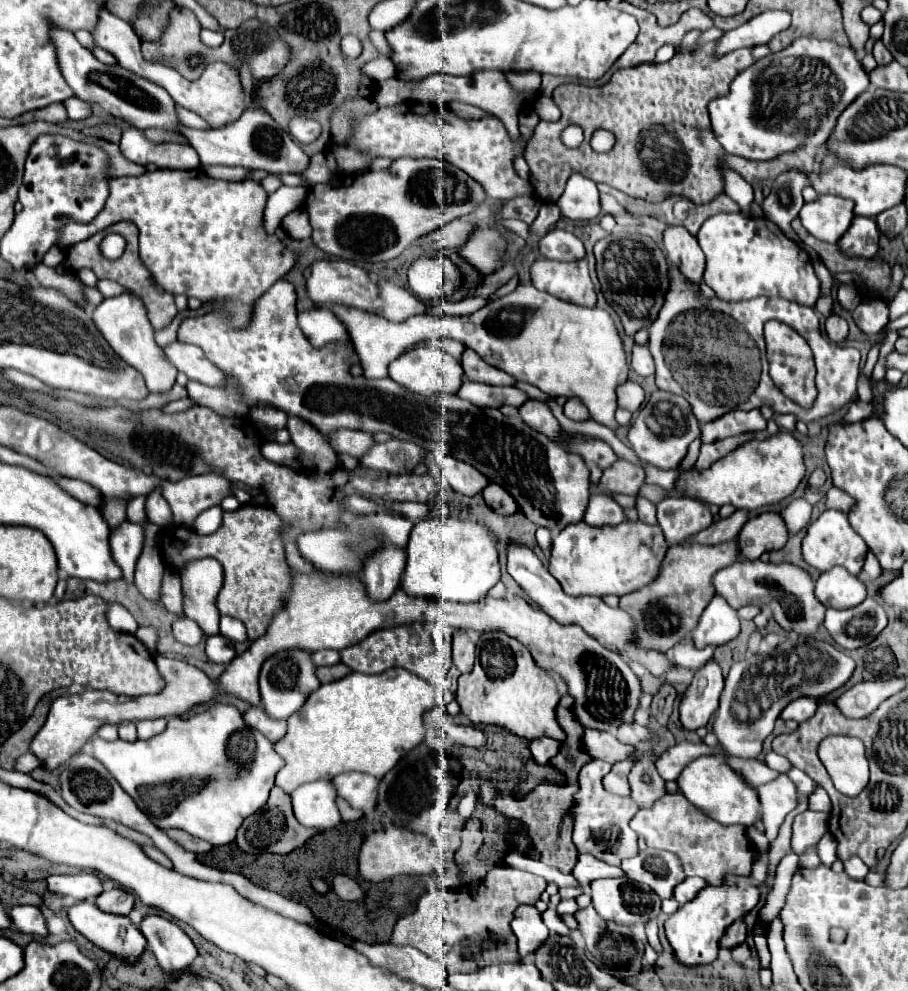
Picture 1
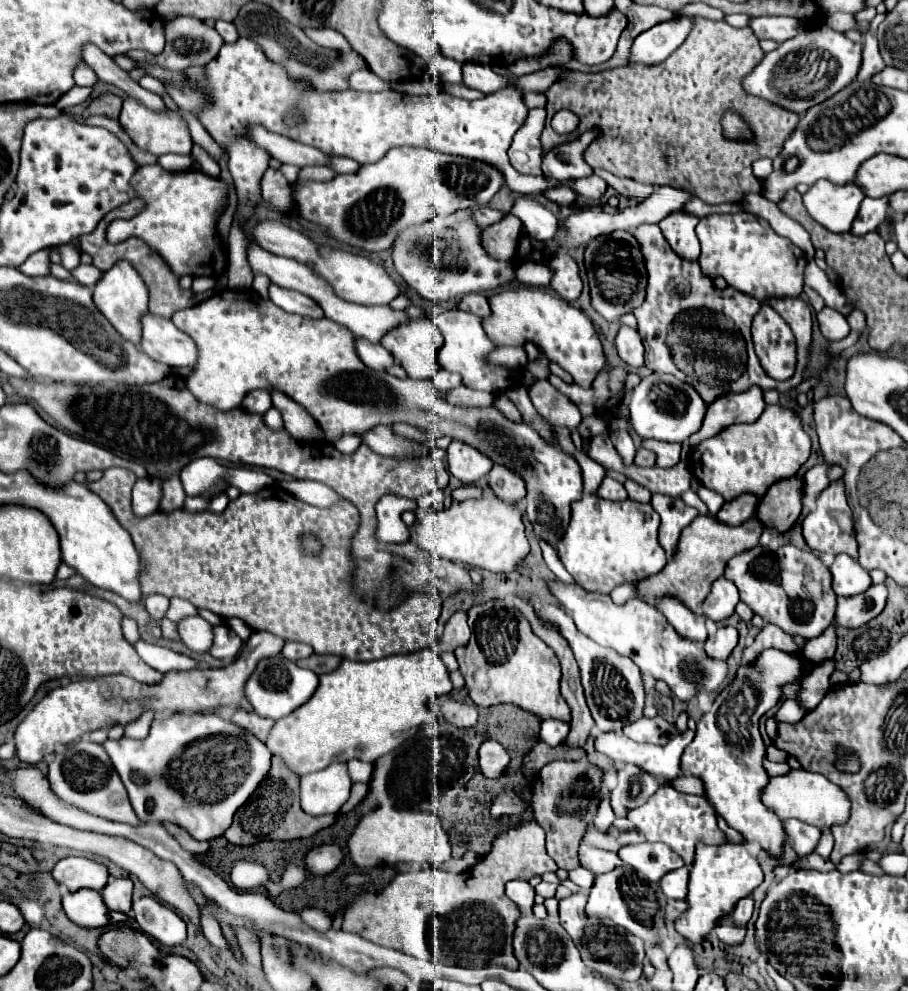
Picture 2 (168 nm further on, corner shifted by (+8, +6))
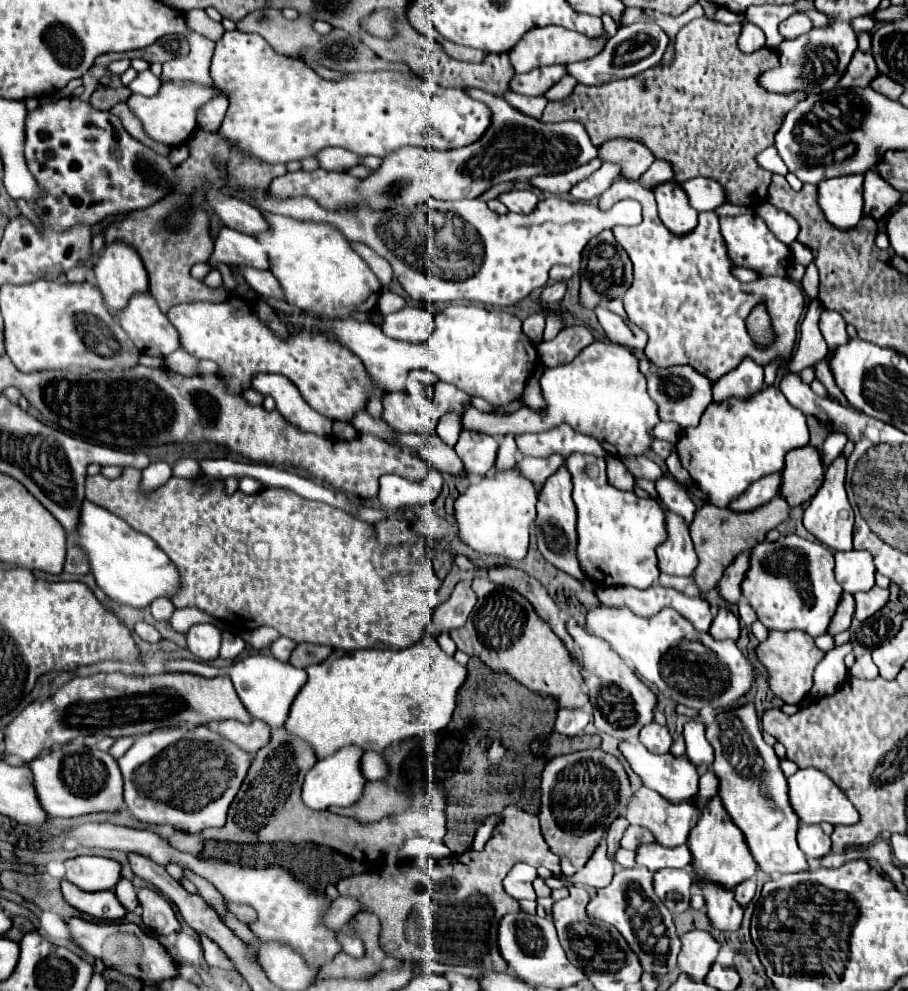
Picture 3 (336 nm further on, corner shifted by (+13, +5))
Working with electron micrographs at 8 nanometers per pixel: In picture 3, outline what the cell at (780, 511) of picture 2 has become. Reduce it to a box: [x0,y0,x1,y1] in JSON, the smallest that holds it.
[779,447,825,509]

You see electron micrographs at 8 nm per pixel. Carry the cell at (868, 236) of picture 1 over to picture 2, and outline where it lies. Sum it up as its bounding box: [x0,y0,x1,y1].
[852,196,890,236]

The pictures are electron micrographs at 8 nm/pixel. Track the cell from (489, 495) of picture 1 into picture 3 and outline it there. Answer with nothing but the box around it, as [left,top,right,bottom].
[515,455,565,485]

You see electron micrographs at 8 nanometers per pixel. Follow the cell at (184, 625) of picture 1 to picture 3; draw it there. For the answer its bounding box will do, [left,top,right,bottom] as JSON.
[187,623,221,661]

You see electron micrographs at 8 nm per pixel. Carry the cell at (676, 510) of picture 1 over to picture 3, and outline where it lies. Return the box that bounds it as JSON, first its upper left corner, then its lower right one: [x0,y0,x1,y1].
[655,505,697,577]

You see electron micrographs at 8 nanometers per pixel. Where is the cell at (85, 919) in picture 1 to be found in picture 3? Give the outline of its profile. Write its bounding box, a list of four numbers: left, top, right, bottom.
[61,881,125,921]

